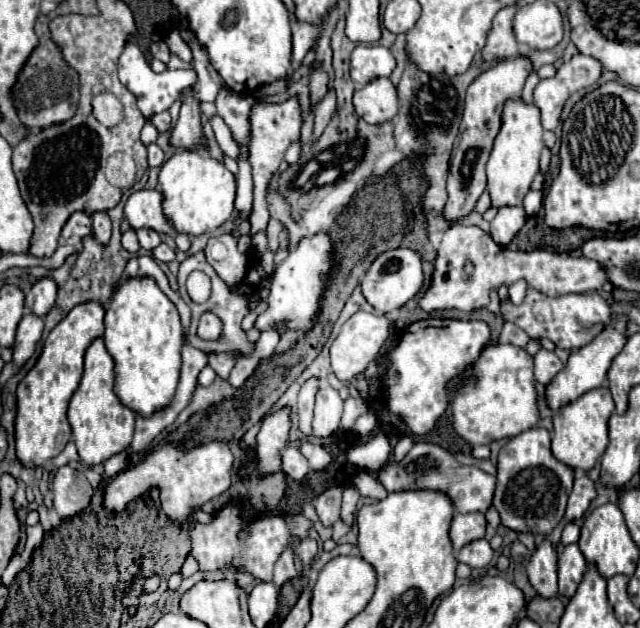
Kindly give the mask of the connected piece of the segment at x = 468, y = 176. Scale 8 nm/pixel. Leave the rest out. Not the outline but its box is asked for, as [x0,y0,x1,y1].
[444,57,532,221]

